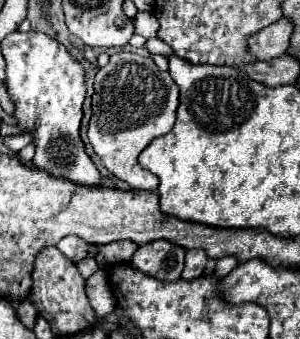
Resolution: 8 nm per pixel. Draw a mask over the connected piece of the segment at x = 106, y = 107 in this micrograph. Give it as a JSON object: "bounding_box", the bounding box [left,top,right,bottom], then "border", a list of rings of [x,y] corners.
{"bounding_box":[88,53,178,191],"border":[[[114,53],[108,65],[100,67],[94,77],[92,119],[88,125],[88,139],[94,153],[112,175],[126,181],[132,189],[156,191],[158,177],[138,163],[138,155],[152,139],[172,131],[176,123],[176,109],[178,85],[166,71],[160,71],[150,57],[140,53]]]}

